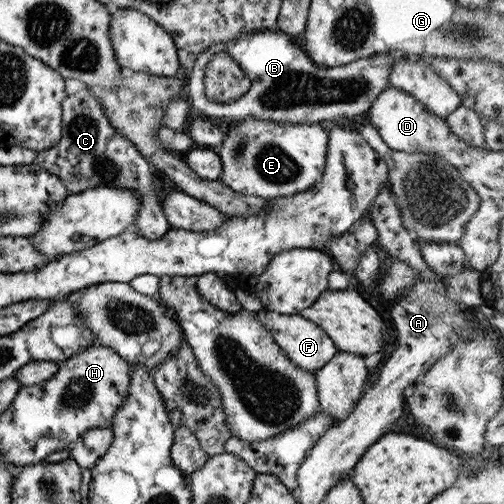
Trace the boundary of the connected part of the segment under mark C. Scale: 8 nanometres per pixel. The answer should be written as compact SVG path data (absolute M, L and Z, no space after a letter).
M87 88L81 89L74 94L65 95L62 102L61 130L61 138L51 148L35 153L33 164L43 168L49 174L58 176L68 193L78 193L97 187L121 188L121 190L135 188L135 190L139 190L141 192L139 207L137 207L137 215L133 219L132 228L145 240L163 238L163 234L170 229L170 226L160 205L158 184L160 175L145 158L142 158L135 145L129 143L129 139L109 123L107 115L101 109L101 103L97 101L95 95L89 95Z

